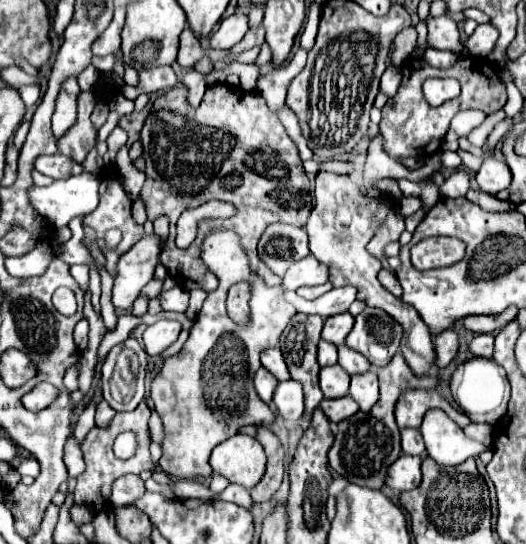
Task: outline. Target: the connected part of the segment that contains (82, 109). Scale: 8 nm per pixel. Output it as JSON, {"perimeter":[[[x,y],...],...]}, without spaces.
{"perimeter":[[[82,91],[79,95],[79,103],[77,103],[77,121],[75,121],[75,125],[61,139],[57,139],[59,153],[71,157],[77,163],[83,163],[89,149],[95,145],[97,133],[93,131],[90,119],[95,105],[93,92]]]}

